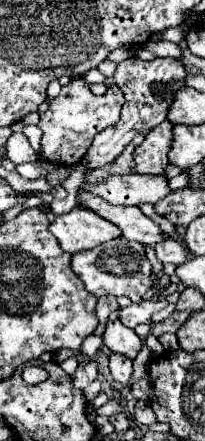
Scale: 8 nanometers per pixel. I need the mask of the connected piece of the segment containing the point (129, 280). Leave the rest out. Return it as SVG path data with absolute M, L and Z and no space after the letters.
M116 238L100 244L92 250L82 250L72 256L72 270L84 282L86 290L94 296L128 296L132 302L142 302L142 296L152 284L150 262L146 258L144 246L126 238Z

